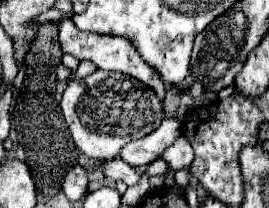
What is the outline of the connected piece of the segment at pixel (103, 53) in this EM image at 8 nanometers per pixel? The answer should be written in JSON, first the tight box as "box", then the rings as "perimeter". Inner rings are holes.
{"box":[60,18,164,98],"perimeter":[[[64,18],[60,22],[60,44],[64,54],[72,54],[78,60],[90,60],[94,62],[100,70],[108,70],[108,72],[122,72],[126,76],[132,76],[144,84],[148,84],[150,88],[154,88],[154,92],[164,98],[164,82],[158,76],[158,72],[154,72],[154,68],[150,68],[142,56],[136,52],[134,44],[130,44],[130,40],[126,40],[124,36],[104,36],[104,34],[96,34],[96,32],[82,32],[76,28],[76,24],[72,22],[72,18]]]}

